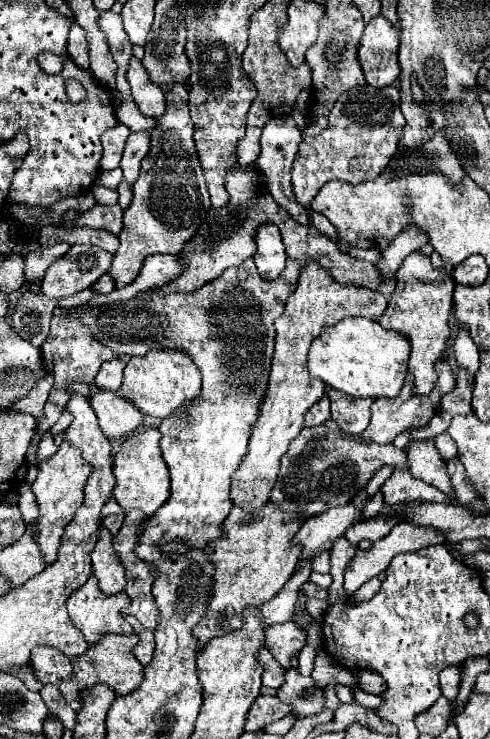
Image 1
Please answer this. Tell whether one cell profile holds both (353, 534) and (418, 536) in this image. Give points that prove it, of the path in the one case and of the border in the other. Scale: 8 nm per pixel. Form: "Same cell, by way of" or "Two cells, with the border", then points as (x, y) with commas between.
Two cells, with the border (373, 543), (376, 543), (377, 541), (383, 539), (383, 537), (386, 537), (389, 534), (389, 531), (391, 531), (391, 529), (398, 522), (400, 522)

